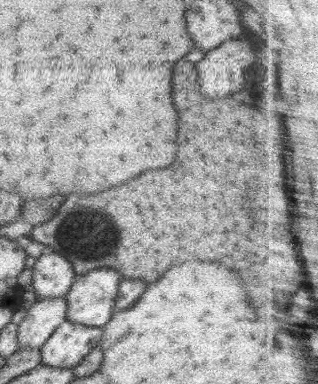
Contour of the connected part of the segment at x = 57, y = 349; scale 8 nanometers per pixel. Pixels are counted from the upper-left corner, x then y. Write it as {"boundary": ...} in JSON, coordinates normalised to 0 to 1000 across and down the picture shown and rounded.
{"boundary":[[[201,836],[129,901],[129,948],[170,958],[220,958],[258,943],[314,891],[318,852]]]}

